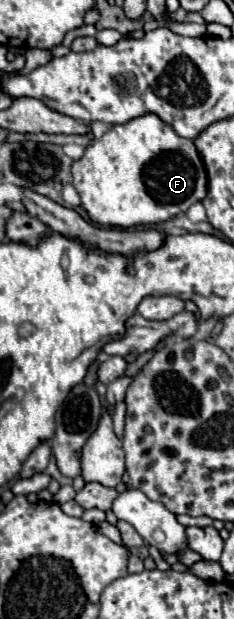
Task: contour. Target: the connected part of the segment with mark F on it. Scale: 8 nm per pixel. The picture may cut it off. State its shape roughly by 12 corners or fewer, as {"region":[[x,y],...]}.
{"region":[[156,114],[72,164],[90,220],[130,228],[206,196],[192,140]]}

